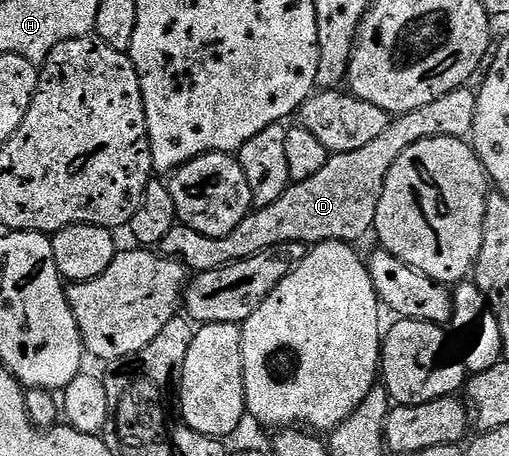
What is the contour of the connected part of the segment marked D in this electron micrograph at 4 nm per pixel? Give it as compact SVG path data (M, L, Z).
M472 88L446 92L446 96L422 108L414 108L408 114L395 117L386 132L382 132L382 136L366 148L332 154L326 165L314 172L314 176L289 185L288 191L274 200L274 204L253 209L248 218L234 228L234 232L215 238L198 232L192 226L177 224L158 243L159 249L167 257L183 262L189 271L203 272L241 262L255 254L284 248L293 242L359 243L359 238L375 227L378 208L384 199L384 185L398 156L402 156L406 148L418 144L418 140L438 137L467 139L474 128L477 99L477 91Z

